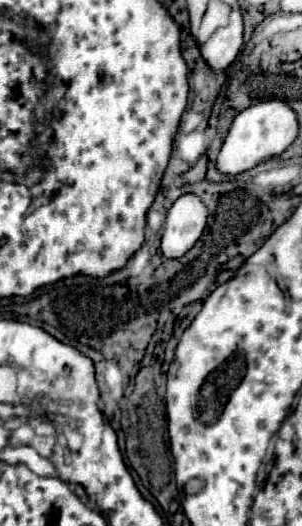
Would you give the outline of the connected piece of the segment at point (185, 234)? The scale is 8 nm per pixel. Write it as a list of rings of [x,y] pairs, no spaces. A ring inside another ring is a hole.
[[[193,193],[181,195],[167,213],[161,237],[163,255],[169,259],[185,255],[201,237],[205,221],[207,221],[207,207],[203,205],[203,201]]]

